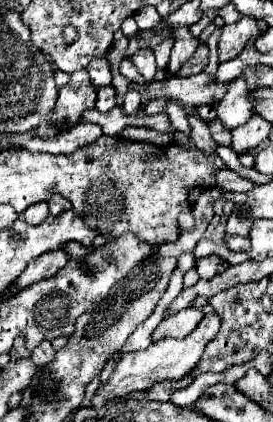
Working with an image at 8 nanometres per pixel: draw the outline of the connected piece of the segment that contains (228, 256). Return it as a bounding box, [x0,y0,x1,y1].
[193,198,249,265]

